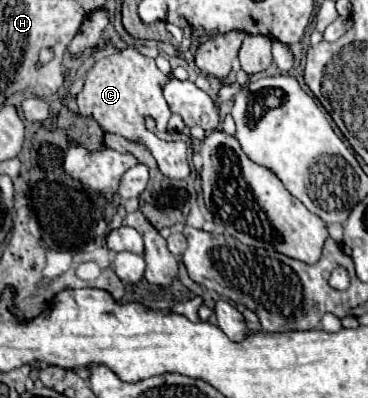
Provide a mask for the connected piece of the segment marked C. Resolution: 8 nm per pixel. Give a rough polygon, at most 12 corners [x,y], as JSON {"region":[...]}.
{"region":[[135,48],[103,56],[77,94],[105,134],[143,144],[163,176],[187,178],[168,130],[165,74]]}

